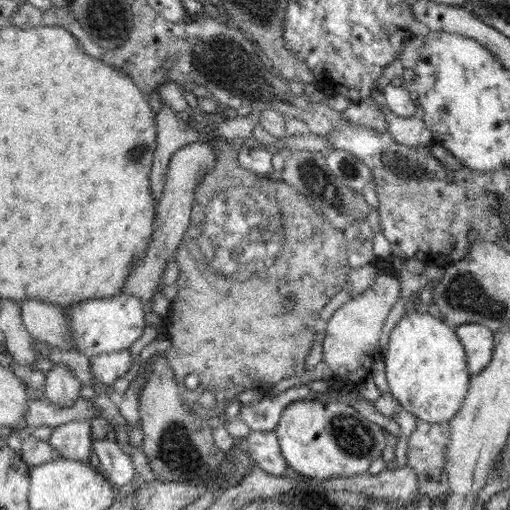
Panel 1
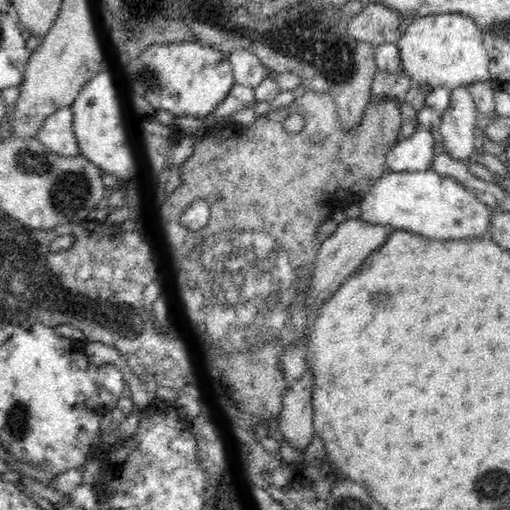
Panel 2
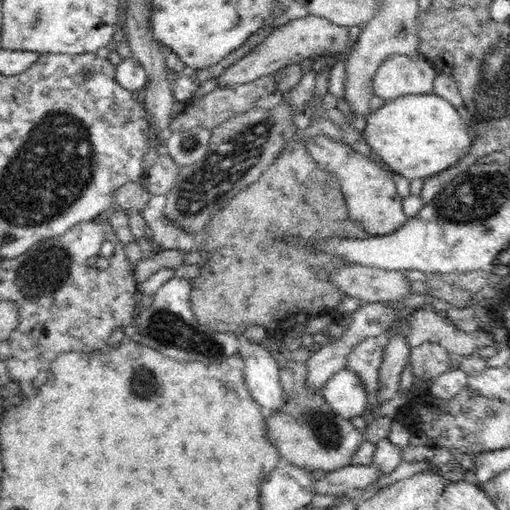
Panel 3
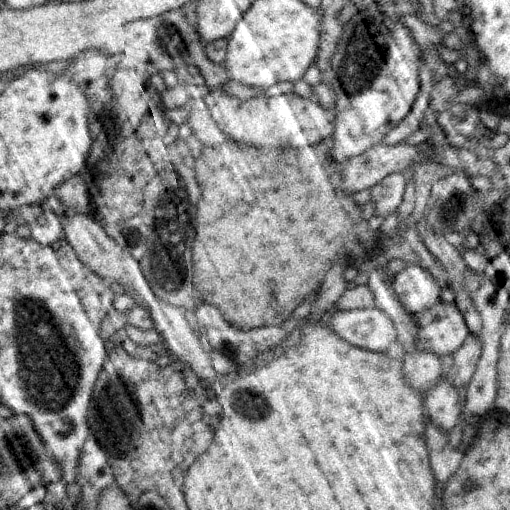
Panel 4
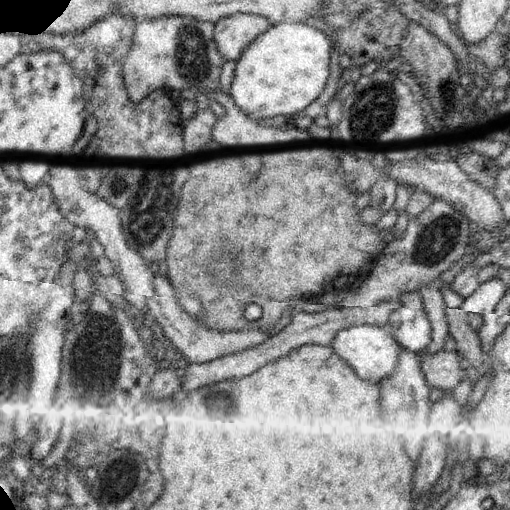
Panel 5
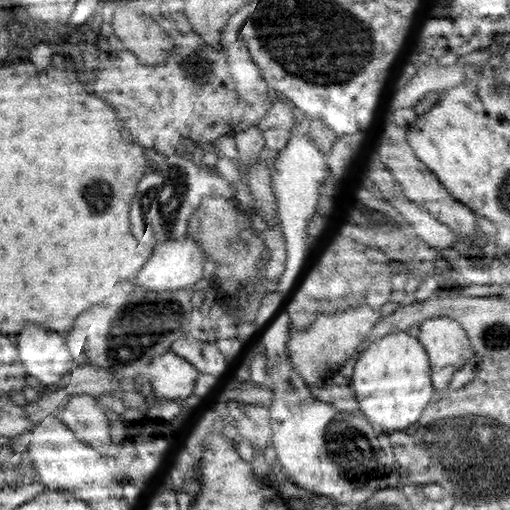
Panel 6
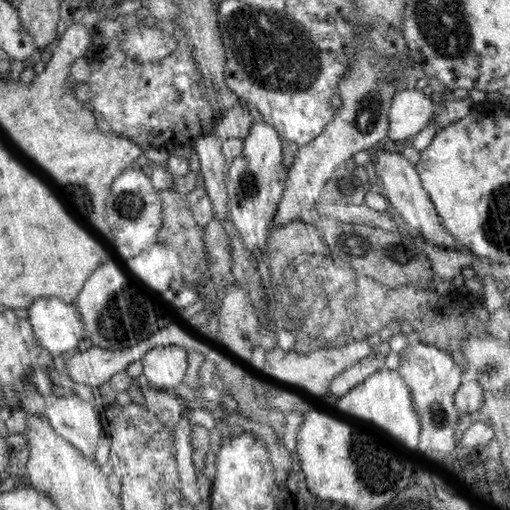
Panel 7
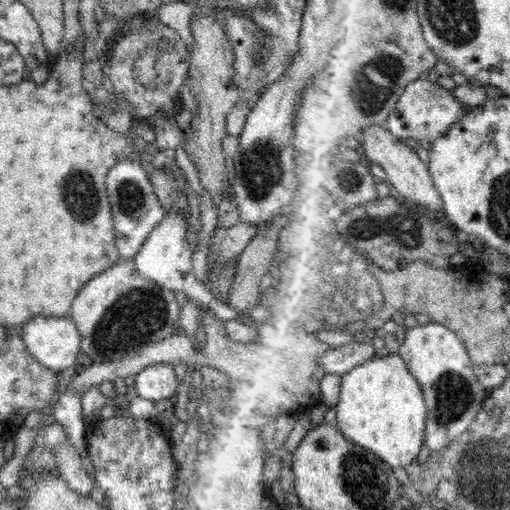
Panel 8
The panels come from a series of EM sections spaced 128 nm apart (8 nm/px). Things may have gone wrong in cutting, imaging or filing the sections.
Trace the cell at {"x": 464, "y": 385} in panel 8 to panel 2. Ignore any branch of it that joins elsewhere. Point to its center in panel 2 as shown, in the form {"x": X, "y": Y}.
{"x": 55, "y": 135}

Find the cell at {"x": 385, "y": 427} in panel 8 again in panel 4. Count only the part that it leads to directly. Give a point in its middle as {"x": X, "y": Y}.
{"x": 277, "y": 37}

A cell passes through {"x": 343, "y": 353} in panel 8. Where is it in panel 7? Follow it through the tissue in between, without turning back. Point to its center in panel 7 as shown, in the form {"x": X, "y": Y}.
{"x": 359, "y": 373}

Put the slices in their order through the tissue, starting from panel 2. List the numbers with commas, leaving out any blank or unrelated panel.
2, 1, 5, 4, 3, 6, 7, 8

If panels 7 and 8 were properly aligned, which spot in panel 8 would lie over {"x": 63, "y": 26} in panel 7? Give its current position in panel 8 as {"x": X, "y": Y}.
{"x": 72, "y": 18}

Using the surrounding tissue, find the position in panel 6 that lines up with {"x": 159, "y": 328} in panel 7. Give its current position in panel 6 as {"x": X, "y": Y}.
{"x": 171, "y": 342}

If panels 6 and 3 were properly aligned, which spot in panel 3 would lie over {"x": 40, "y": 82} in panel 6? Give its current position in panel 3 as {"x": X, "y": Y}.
{"x": 27, "y": 428}

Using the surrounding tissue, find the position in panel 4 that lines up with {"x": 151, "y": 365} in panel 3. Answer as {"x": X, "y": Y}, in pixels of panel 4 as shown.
{"x": 256, "y": 394}

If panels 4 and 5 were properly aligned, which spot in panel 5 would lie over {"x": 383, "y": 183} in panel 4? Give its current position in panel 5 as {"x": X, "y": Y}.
{"x": 374, "y": 202}

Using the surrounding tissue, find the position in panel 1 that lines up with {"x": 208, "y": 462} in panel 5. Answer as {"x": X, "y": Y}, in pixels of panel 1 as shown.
{"x": 83, "y": 110}

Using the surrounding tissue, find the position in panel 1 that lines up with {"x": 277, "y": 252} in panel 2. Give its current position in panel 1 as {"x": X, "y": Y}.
{"x": 208, "y": 272}

